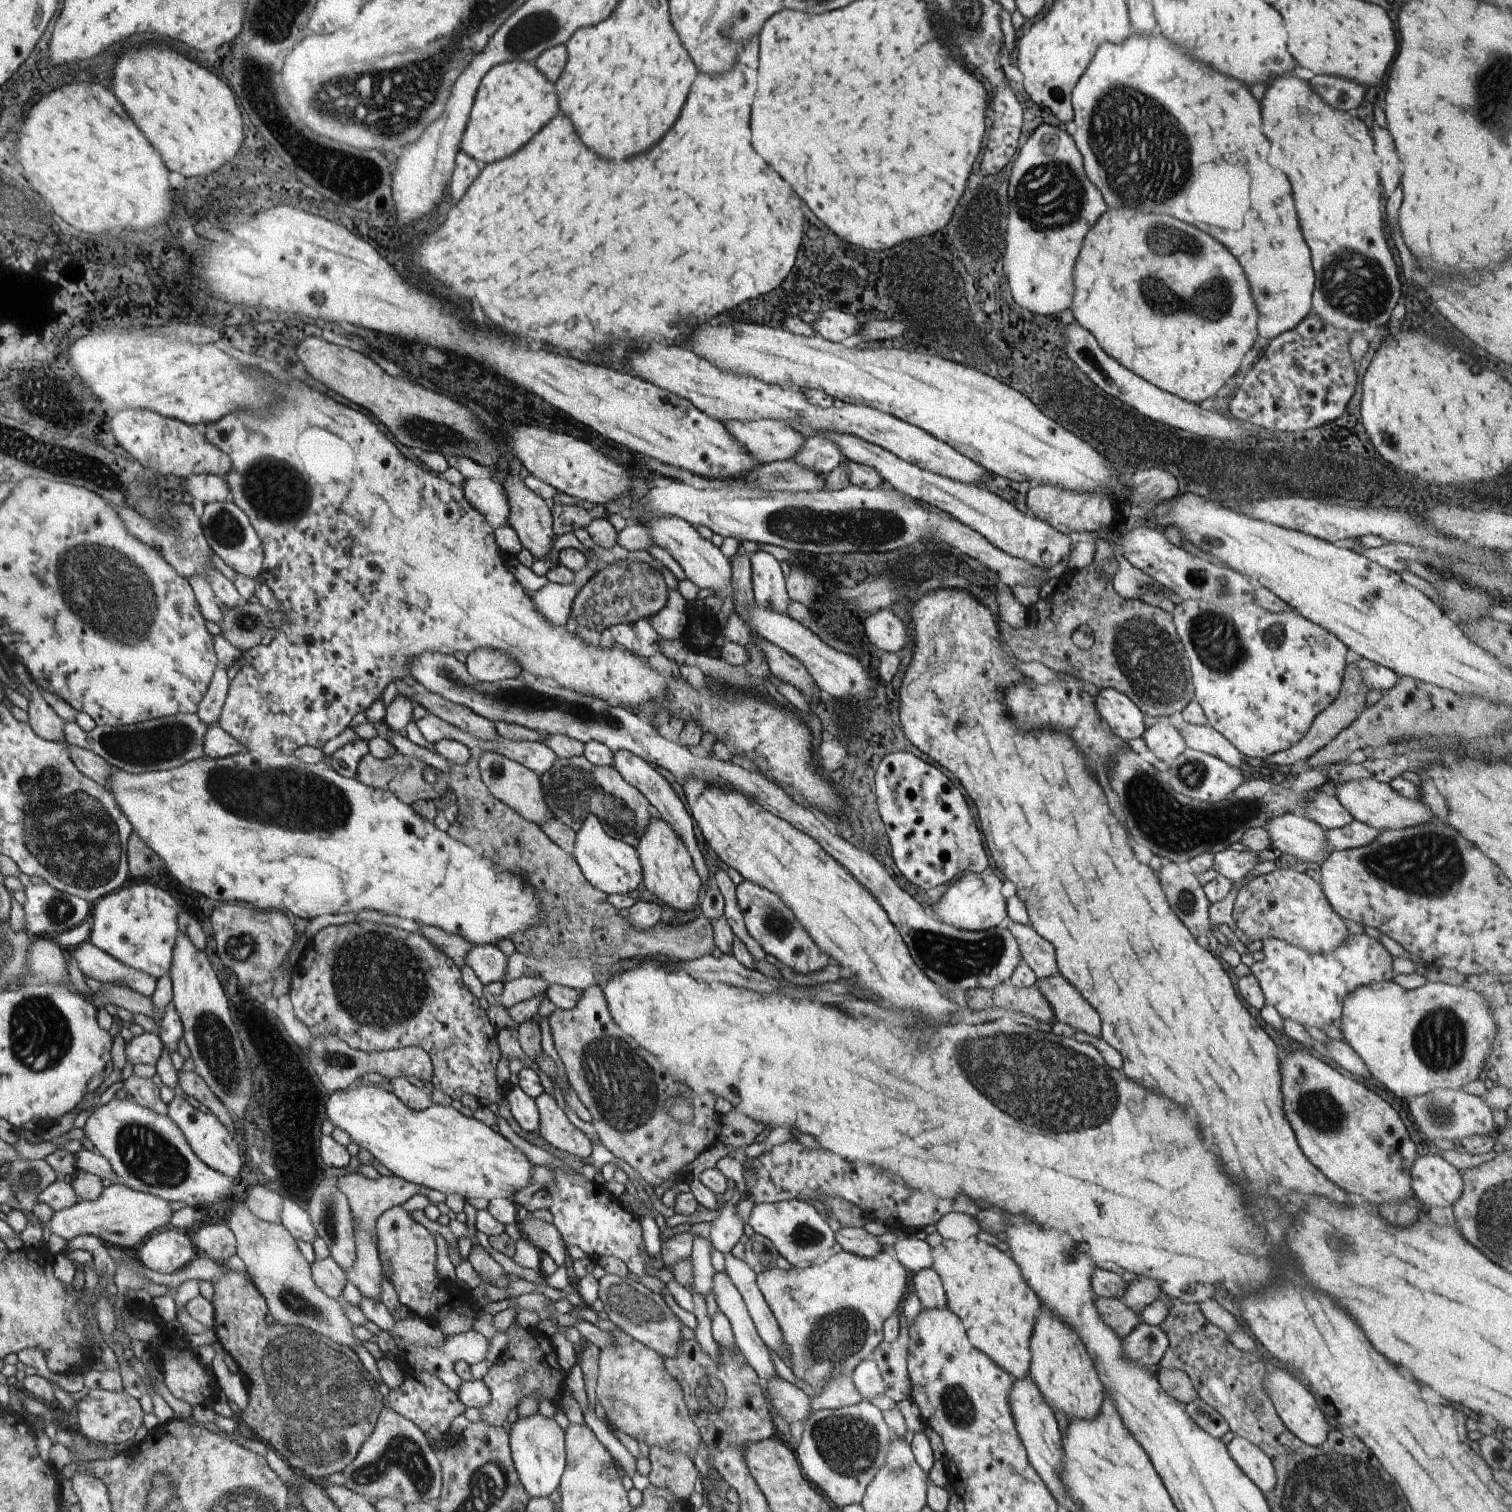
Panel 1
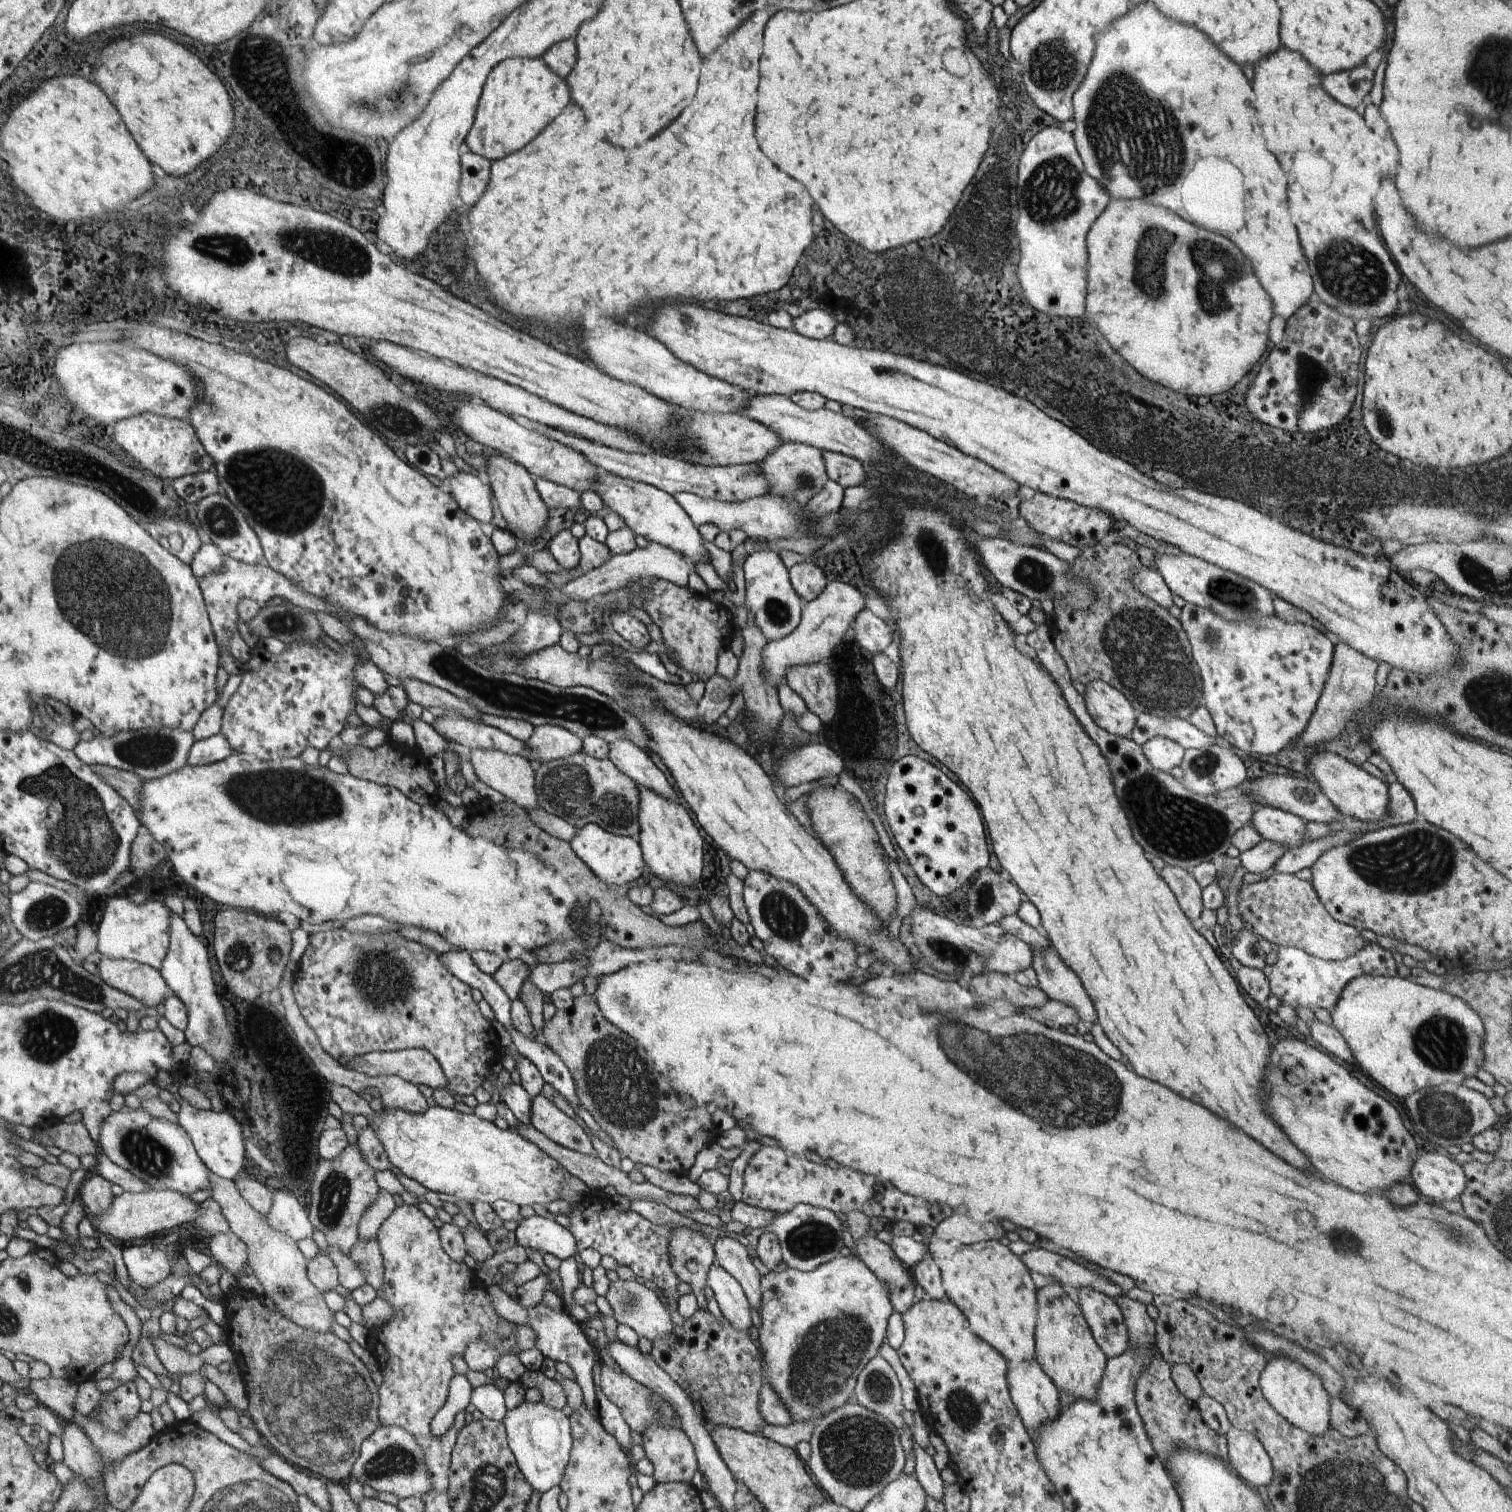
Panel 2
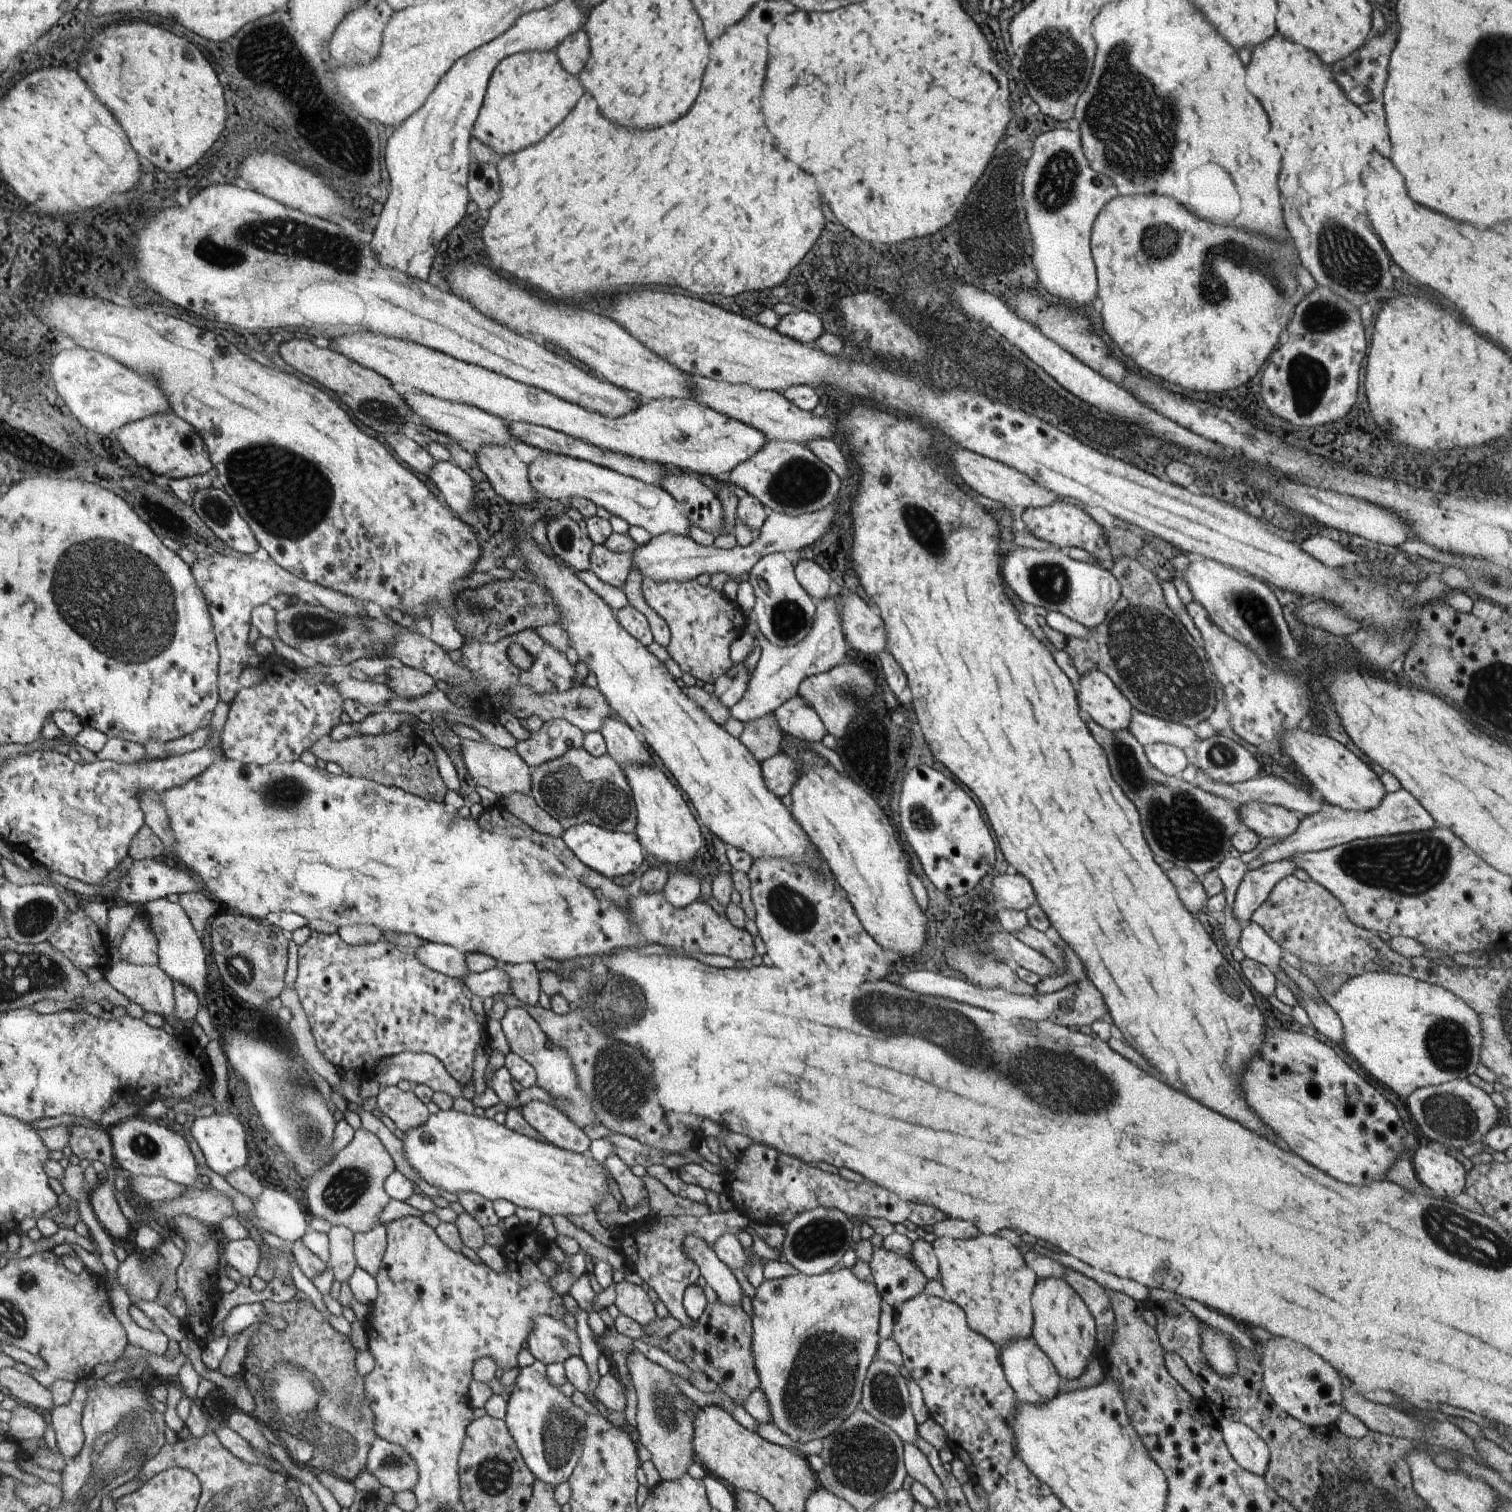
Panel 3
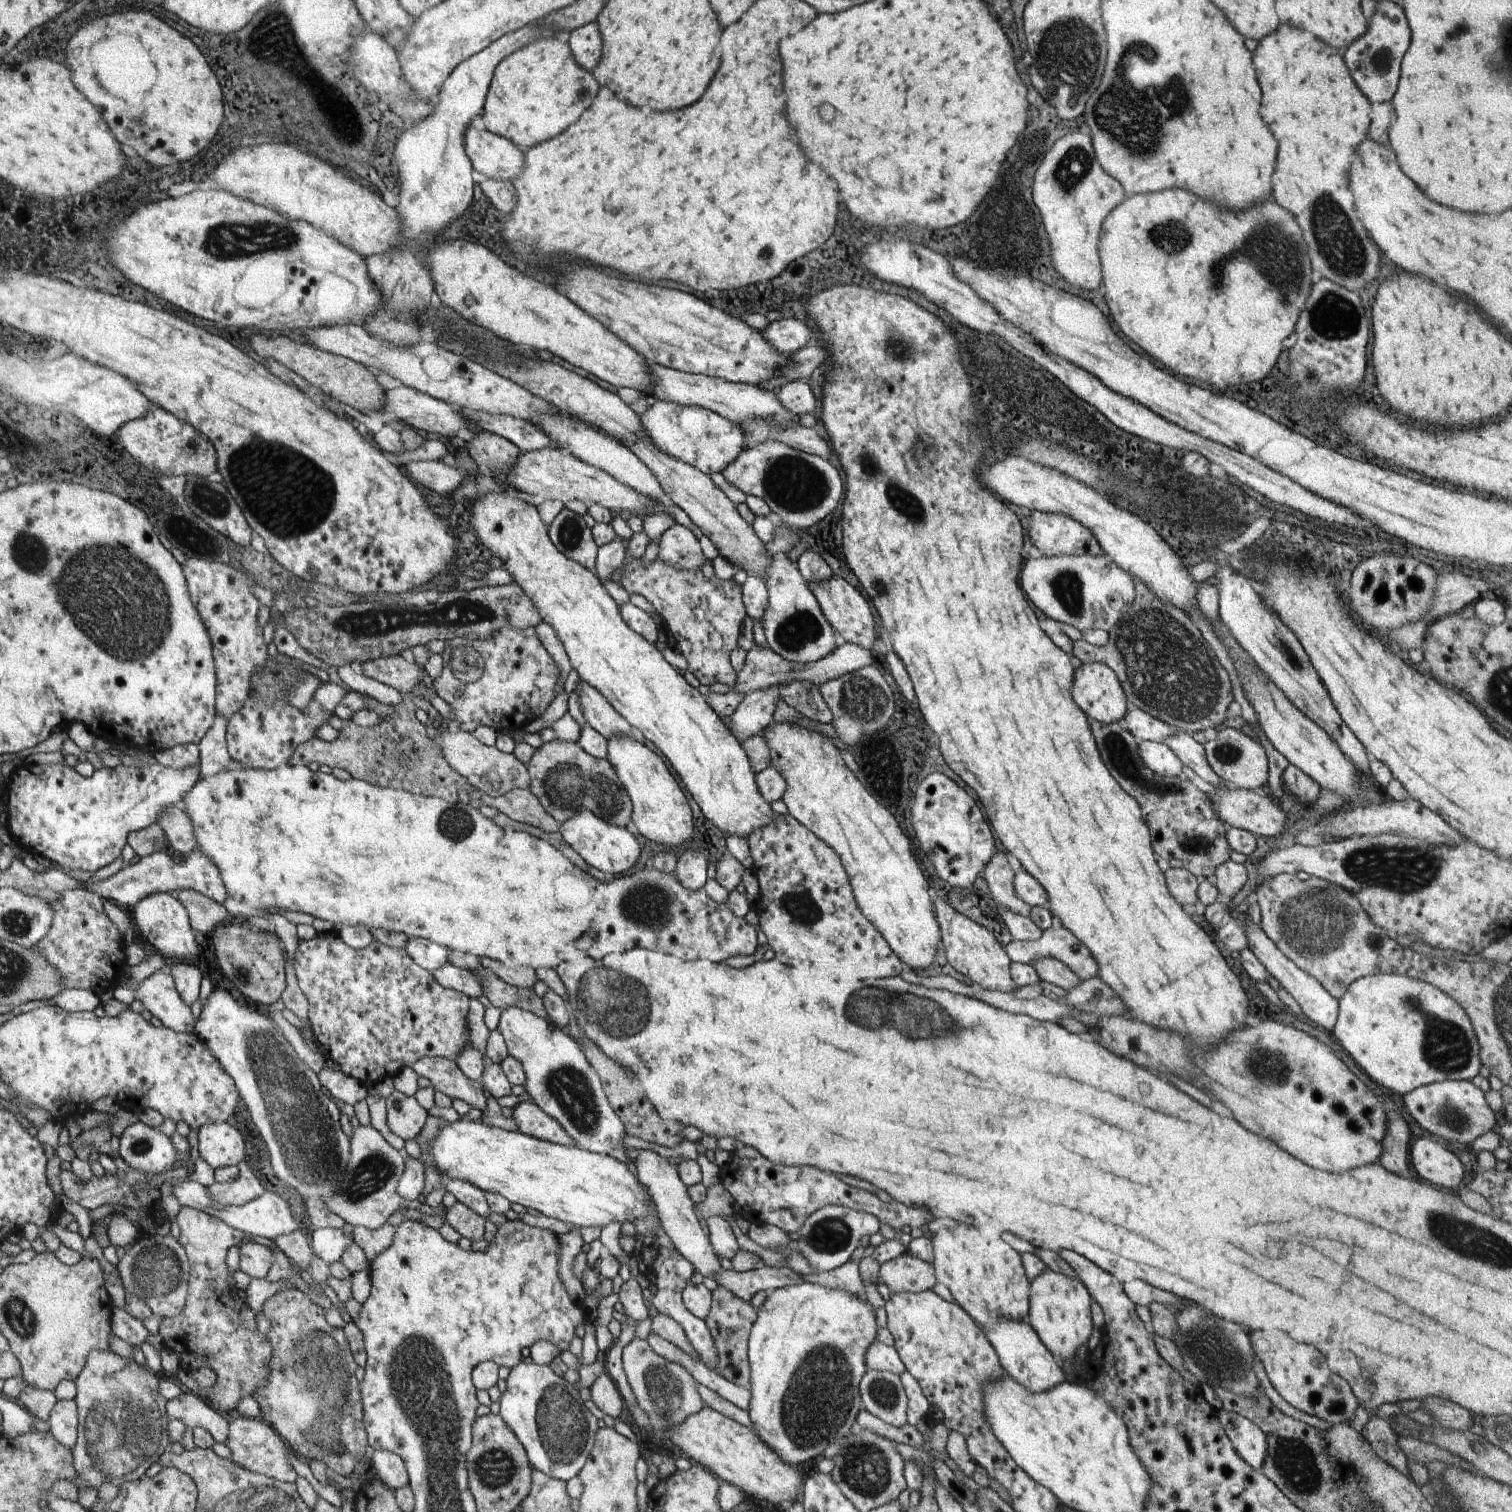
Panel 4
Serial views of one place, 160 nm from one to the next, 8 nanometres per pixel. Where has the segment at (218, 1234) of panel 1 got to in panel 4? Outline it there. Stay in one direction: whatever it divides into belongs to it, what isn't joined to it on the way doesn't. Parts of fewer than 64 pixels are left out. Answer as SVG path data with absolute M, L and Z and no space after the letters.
M247 1239L240 1245L240 1270L253 1279L264 1279L275 1261L273 1252L264 1245Z

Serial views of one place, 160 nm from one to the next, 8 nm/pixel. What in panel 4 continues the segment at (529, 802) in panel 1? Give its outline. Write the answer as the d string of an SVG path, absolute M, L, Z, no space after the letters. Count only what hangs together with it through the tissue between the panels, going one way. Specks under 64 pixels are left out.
M457 727L438 732L437 739L446 762L473 787L490 796L502 796L512 789L528 789L531 777L527 765L520 762L512 753L503 753L495 746L482 744L473 733Z

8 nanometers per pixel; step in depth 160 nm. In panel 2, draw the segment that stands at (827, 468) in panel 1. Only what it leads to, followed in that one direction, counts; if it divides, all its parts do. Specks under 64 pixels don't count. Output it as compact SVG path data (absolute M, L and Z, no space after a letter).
M782 443L778 446L778 450L768 454L766 459L758 463L758 466L762 468L762 474L768 480L771 494L782 496L788 500L788 503L796 502L802 507L818 494L829 480L822 450L808 444Z

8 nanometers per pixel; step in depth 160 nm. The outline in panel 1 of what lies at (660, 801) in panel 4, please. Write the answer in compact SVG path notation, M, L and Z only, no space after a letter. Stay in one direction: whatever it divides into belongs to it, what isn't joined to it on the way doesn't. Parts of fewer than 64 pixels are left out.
M655 813L647 833L636 847L640 852L640 863L644 868L644 887L668 908L678 911L689 911L696 908L700 896L700 877L696 874L688 847L670 824L666 824Z

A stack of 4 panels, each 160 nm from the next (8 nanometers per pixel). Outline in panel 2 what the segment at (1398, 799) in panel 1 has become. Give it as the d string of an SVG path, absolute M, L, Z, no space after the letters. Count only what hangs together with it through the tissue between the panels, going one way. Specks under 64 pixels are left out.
M1324 751L1316 754L1309 765L1312 776L1315 776L1318 787L1328 796L1328 799L1340 810L1342 815L1362 820L1362 822L1379 822L1389 815L1389 786L1376 776L1362 770L1361 766L1352 764L1334 751Z

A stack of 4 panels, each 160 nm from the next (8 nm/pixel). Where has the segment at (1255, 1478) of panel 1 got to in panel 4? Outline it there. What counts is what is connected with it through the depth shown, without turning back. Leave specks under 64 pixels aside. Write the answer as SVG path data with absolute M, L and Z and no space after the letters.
M1221 1409L1218 1418L1238 1456L1248 1466L1260 1471L1268 1452L1264 1432L1254 1422L1234 1412Z

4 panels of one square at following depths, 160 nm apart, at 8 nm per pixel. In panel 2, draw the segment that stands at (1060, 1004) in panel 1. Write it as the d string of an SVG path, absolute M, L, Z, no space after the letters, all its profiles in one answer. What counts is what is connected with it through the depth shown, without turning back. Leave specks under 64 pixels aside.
M1053 947L1036 950L1032 968L1037 975L1038 987L1048 999L1072 1007L1085 1023L1098 1023L1096 1008L1080 978L1062 962Z

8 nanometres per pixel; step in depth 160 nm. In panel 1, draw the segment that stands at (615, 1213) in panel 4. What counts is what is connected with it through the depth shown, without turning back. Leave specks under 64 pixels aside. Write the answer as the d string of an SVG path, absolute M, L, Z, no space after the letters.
M365 1084L351 1090L332 1092L326 1098L326 1120L349 1134L350 1140L361 1149L367 1150L379 1163L384 1165L396 1177L407 1182L426 1186L445 1195L458 1194L464 1199L486 1198L512 1199L514 1193L532 1180L534 1165L522 1150L519 1150L490 1126L482 1124L474 1117L466 1118L452 1106L433 1105L427 1110L416 1111L408 1107L393 1093L382 1090L380 1085Z

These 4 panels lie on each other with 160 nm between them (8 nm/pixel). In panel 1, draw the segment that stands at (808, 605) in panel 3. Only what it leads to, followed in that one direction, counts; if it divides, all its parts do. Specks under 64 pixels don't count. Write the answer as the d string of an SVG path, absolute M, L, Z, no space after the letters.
M759 550L750 557L750 563L755 602L769 605L774 610L787 614L791 599L780 562L768 552Z

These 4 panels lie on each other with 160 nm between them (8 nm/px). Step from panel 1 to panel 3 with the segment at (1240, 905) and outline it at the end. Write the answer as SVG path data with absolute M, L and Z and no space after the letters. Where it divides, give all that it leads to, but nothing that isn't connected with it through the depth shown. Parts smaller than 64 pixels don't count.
M1293 875L1281 879L1252 914L1251 921L1262 927L1284 953L1295 954L1298 959L1324 966L1330 972L1346 970L1348 976L1354 977L1387 970L1389 966L1397 972L1402 962L1408 962L1406 966L1410 970L1410 960L1395 953L1389 942L1383 942L1376 932L1354 925L1333 894L1312 880L1302 882Z

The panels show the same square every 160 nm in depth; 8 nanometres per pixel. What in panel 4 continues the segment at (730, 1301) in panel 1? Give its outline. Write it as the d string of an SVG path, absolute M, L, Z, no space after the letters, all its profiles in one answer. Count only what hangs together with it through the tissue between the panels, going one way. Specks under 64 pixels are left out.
M639 1150L638 1158L635 1161L638 1169L639 1182L647 1188L657 1208L661 1226L672 1240L675 1249L688 1261L693 1264L695 1270L703 1276L713 1278L721 1267L718 1256L715 1256L713 1246L704 1235L700 1222L695 1214L695 1204L688 1195L686 1184L678 1172L678 1167L668 1159L662 1158L660 1154L650 1150Z

